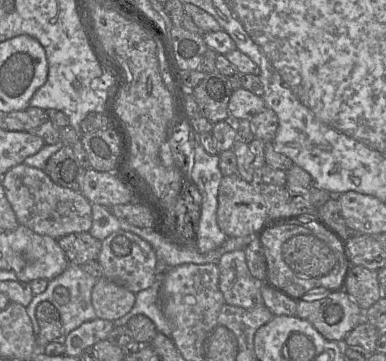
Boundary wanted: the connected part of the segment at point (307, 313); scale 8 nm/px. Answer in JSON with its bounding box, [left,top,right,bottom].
[296,290,364,342]

